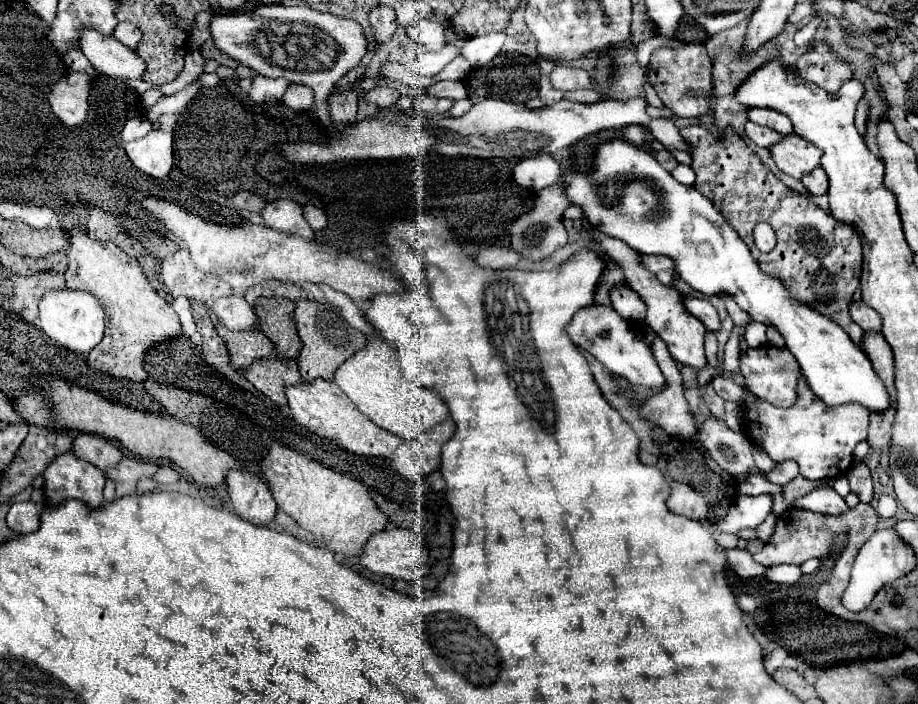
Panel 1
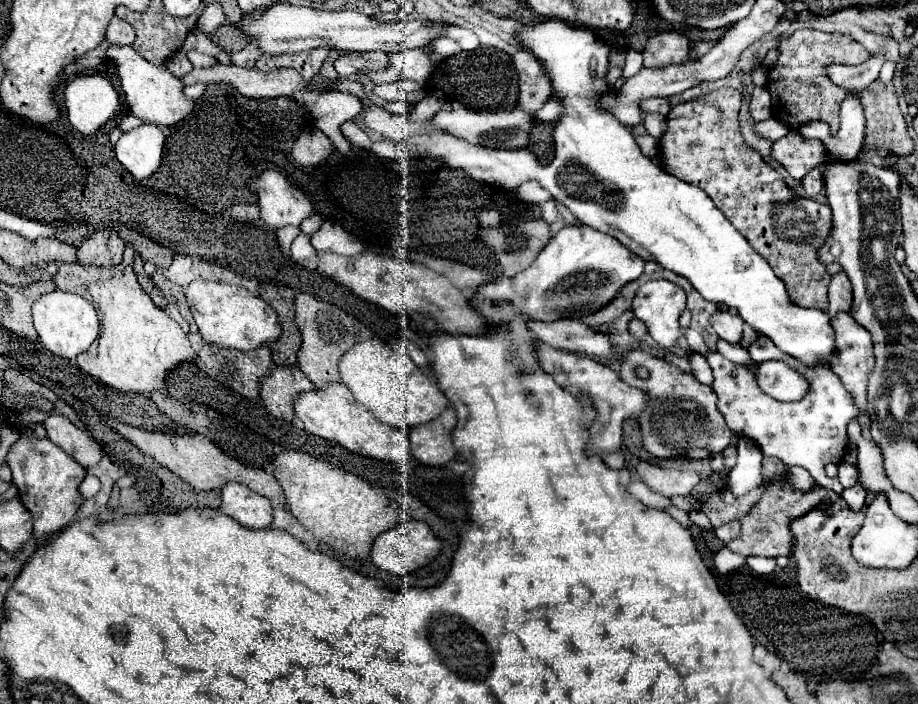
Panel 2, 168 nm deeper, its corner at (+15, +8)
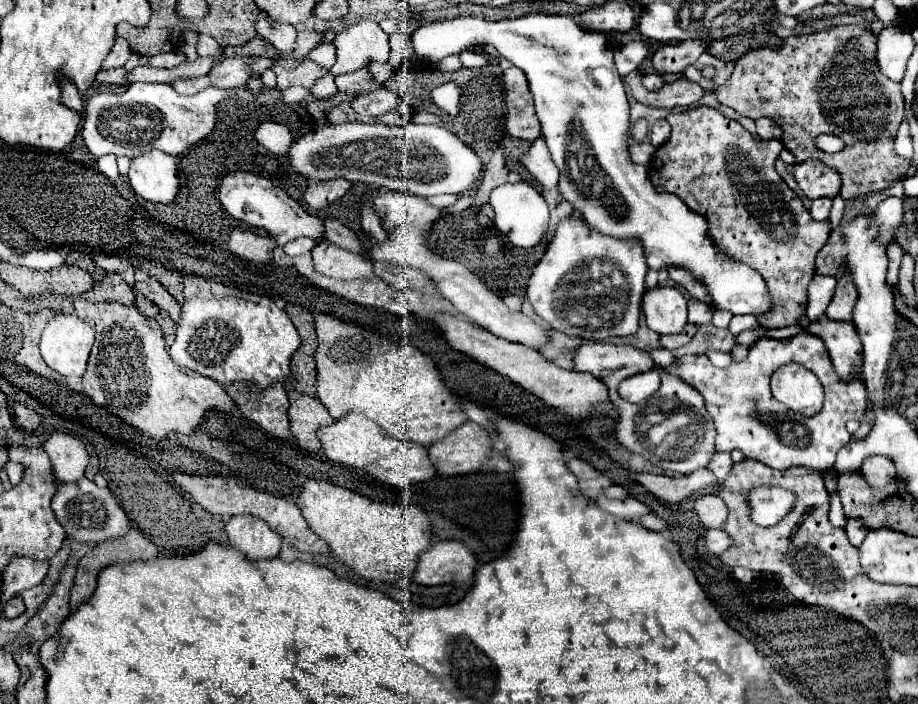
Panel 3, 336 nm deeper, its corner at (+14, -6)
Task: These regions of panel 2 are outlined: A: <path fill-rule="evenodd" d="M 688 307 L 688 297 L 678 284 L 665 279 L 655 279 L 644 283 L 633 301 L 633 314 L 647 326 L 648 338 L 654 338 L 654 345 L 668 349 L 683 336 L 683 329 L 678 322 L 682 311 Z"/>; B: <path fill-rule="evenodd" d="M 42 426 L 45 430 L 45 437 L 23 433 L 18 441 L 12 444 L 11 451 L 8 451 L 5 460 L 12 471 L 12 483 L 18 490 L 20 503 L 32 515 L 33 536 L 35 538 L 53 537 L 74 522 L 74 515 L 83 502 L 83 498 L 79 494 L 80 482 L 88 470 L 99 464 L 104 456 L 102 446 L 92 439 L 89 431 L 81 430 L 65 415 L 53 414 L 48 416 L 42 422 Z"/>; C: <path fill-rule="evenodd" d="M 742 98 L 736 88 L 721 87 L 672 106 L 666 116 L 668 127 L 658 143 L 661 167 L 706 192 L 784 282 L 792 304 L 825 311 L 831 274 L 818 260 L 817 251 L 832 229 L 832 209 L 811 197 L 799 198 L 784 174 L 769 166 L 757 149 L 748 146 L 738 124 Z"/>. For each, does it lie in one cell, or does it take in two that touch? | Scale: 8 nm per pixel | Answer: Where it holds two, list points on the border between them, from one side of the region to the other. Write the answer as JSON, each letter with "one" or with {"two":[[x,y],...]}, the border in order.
{"A":"one","B":{"two":[[45,437],[59,446],[87,471]]},"C":"one"}

